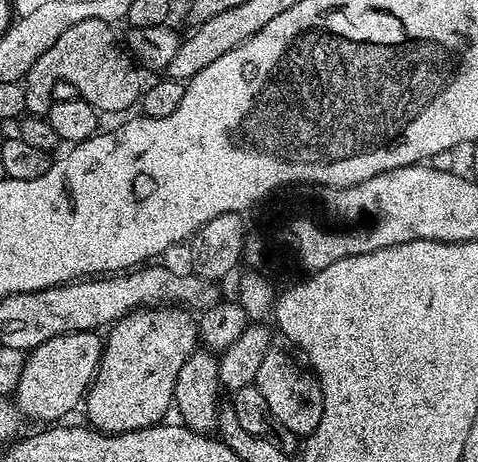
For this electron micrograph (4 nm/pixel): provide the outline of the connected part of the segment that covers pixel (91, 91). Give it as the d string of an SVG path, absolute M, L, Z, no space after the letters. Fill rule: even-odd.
M92 17L71 24L53 46L35 60L21 83L30 116L46 116L52 88L58 82L71 83L77 87L79 96L105 115L125 111L138 102L143 90L142 72L122 44L117 43L112 29L110 22Z

